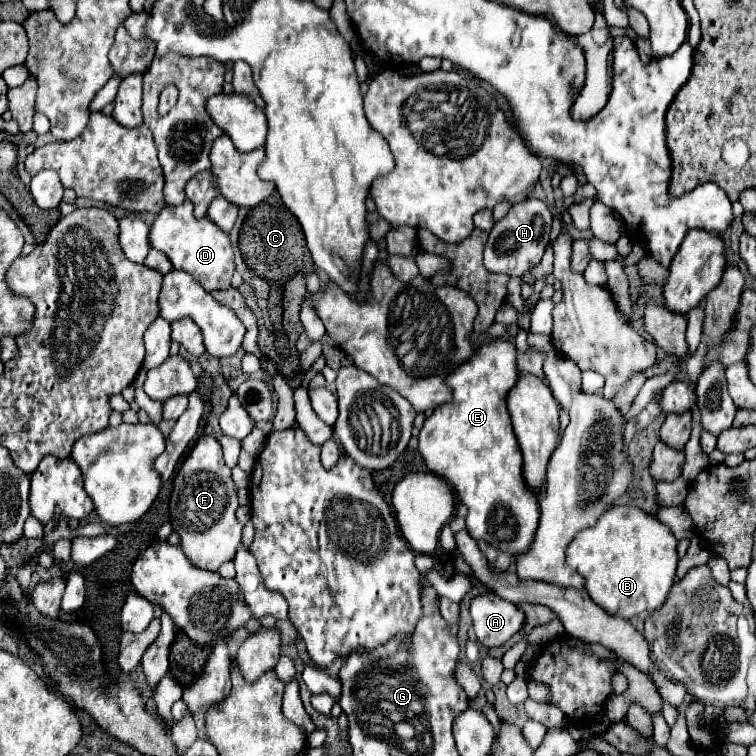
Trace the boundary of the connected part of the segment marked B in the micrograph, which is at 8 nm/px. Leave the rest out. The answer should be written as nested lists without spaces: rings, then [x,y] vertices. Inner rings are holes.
[[[611,507],[595,527],[581,531],[567,549],[567,565],[583,575],[589,597],[609,615],[633,619],[659,609],[677,569],[677,539],[665,523],[639,507]]]

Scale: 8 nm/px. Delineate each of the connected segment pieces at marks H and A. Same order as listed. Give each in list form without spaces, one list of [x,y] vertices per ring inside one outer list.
[[[525,199],[509,209],[509,213],[493,225],[489,231],[489,241],[485,245],[485,269],[491,273],[505,273],[511,277],[521,277],[525,271],[535,267],[541,261],[545,245],[549,243],[551,231],[551,213],[547,205],[539,199]]]
[[[489,591],[471,601],[471,619],[477,639],[491,649],[507,643],[523,627],[525,613],[515,603]]]

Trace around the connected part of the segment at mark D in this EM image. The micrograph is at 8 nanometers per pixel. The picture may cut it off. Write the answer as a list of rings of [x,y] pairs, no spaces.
[[[185,201],[175,207],[165,207],[155,223],[151,225],[149,233],[151,247],[163,251],[175,269],[181,269],[195,277],[195,281],[203,289],[229,289],[231,275],[235,271],[233,265],[233,249],[229,243],[229,235],[221,231],[209,217],[193,217],[193,203]]]

